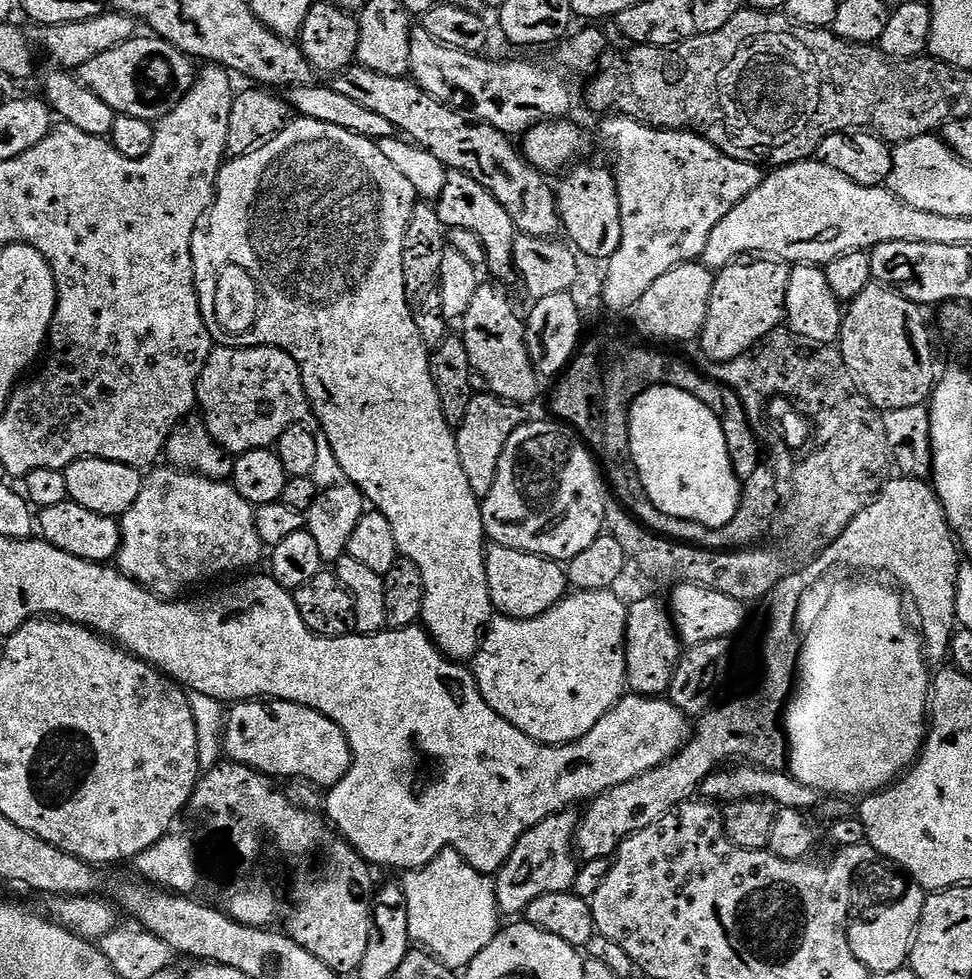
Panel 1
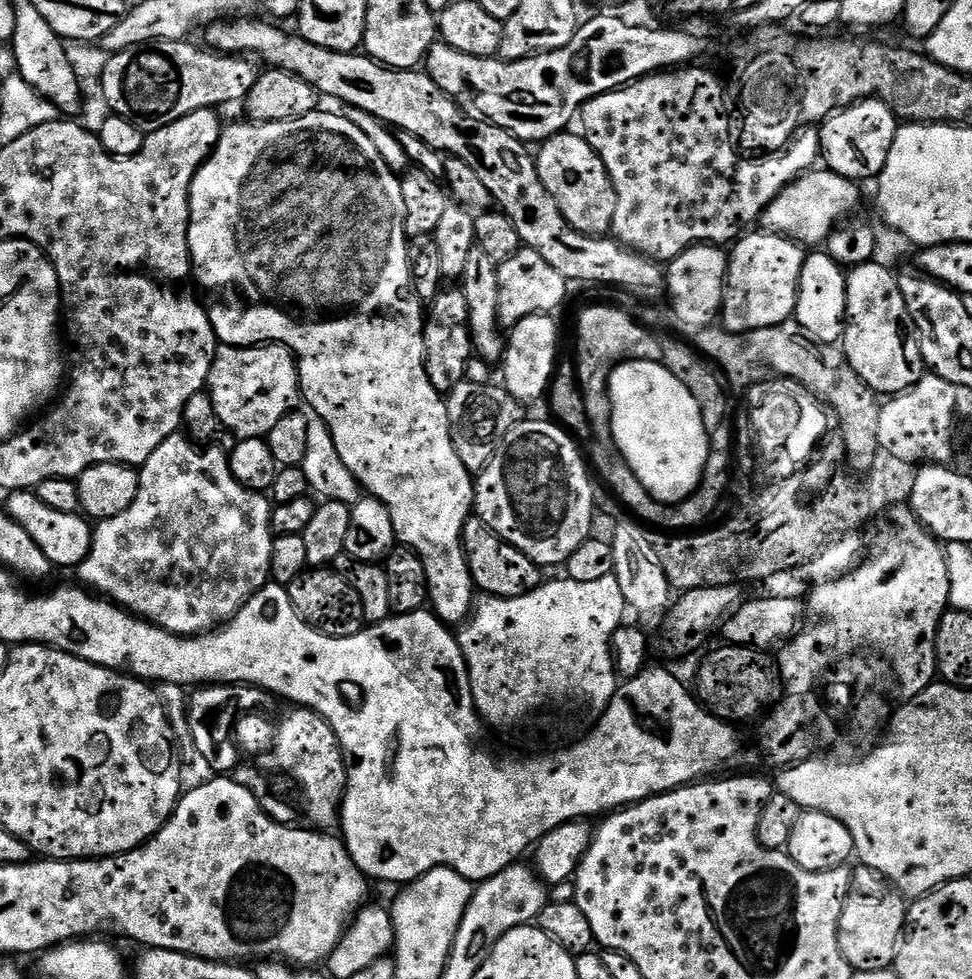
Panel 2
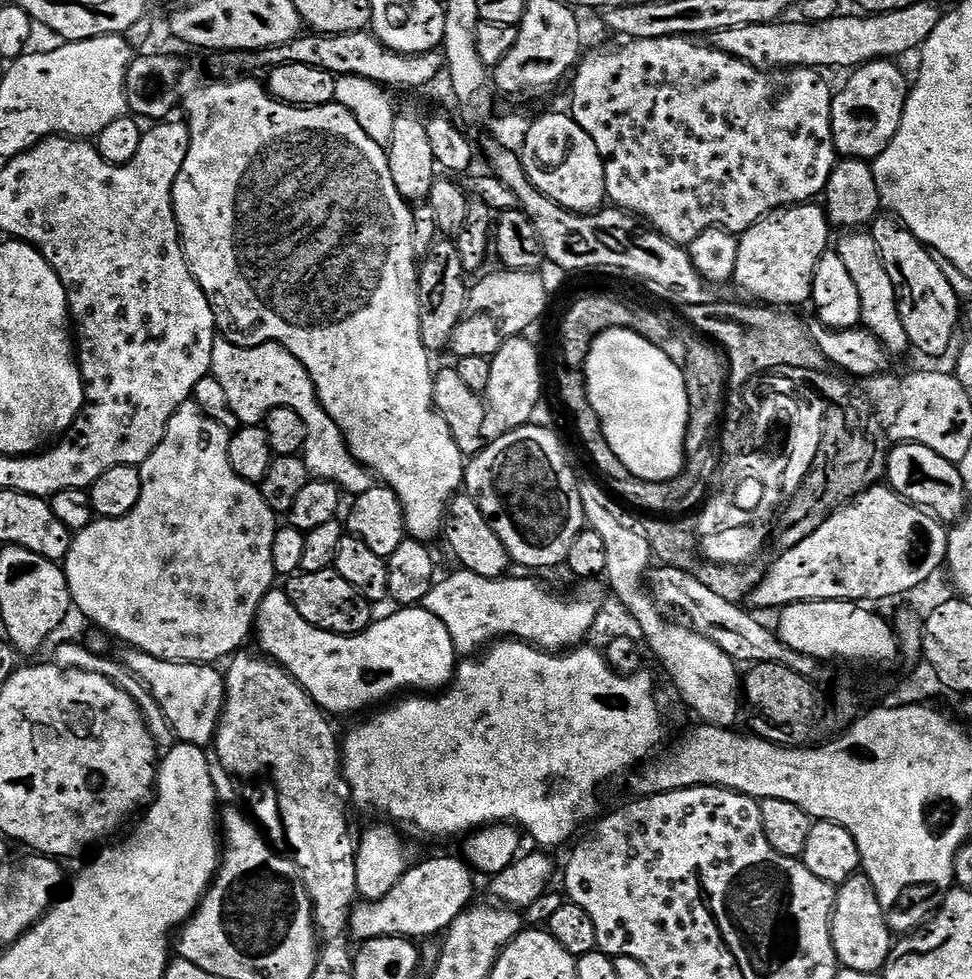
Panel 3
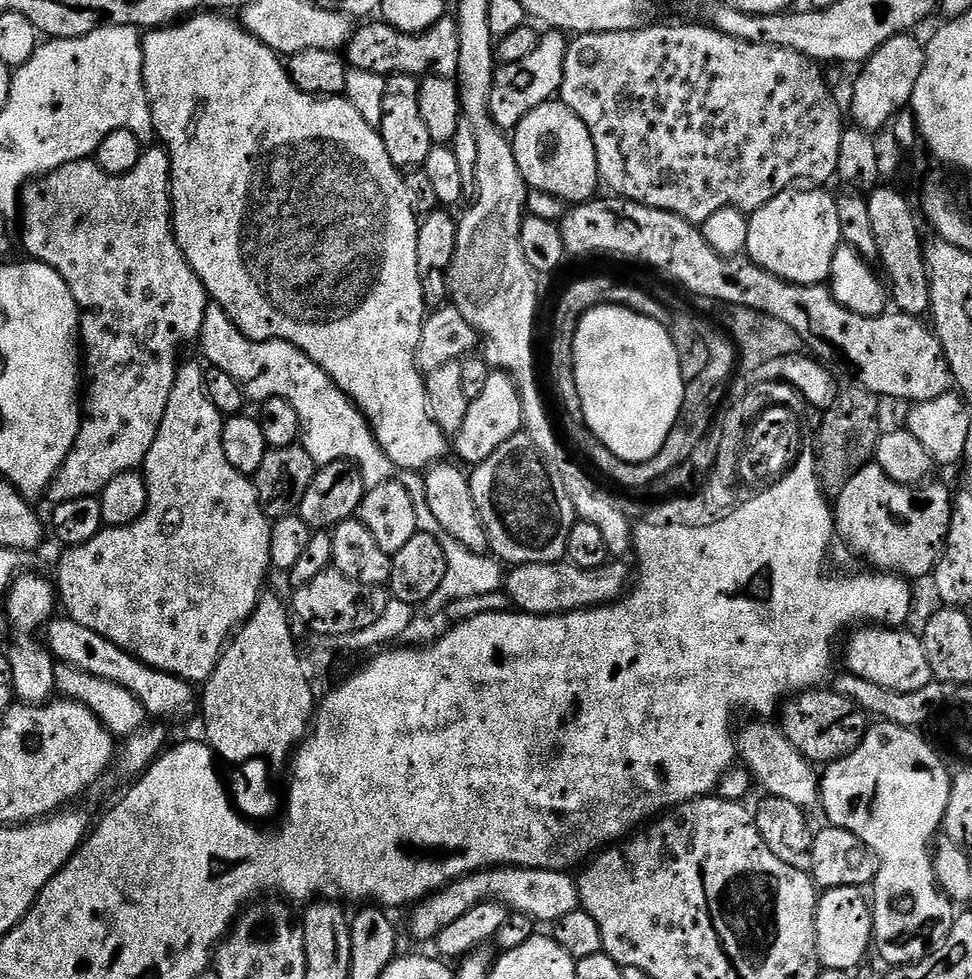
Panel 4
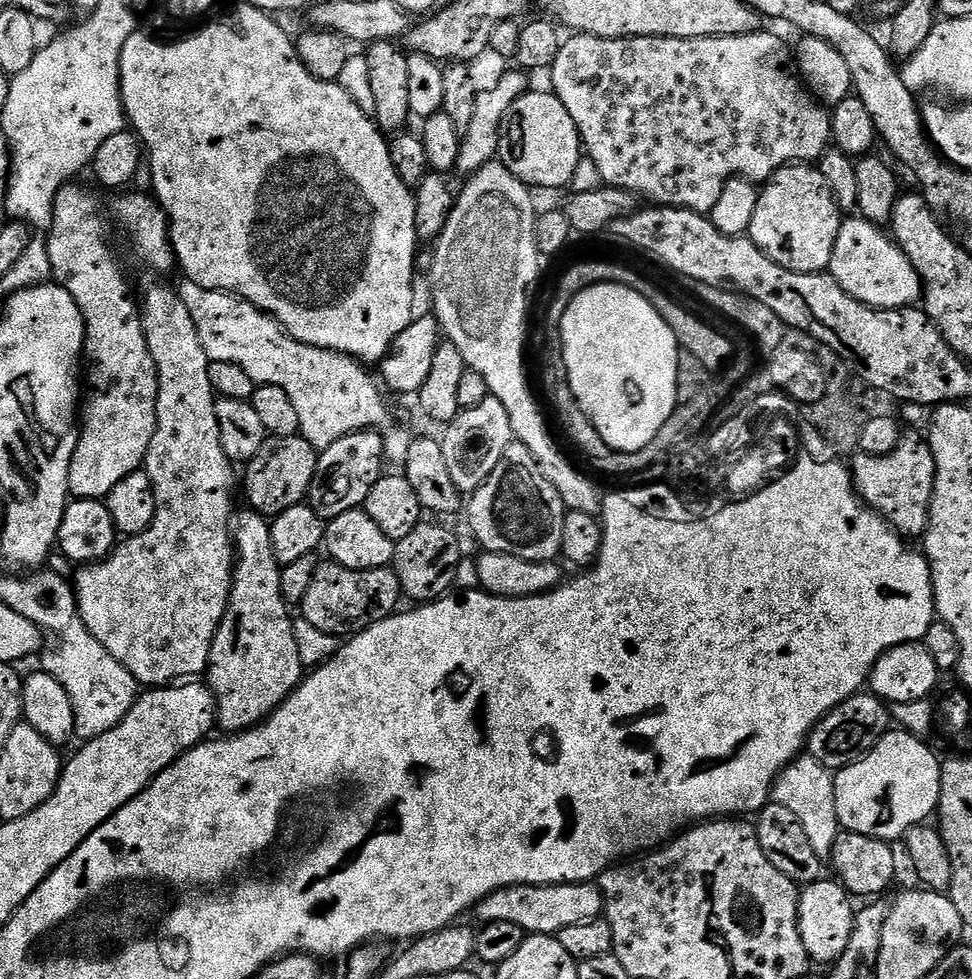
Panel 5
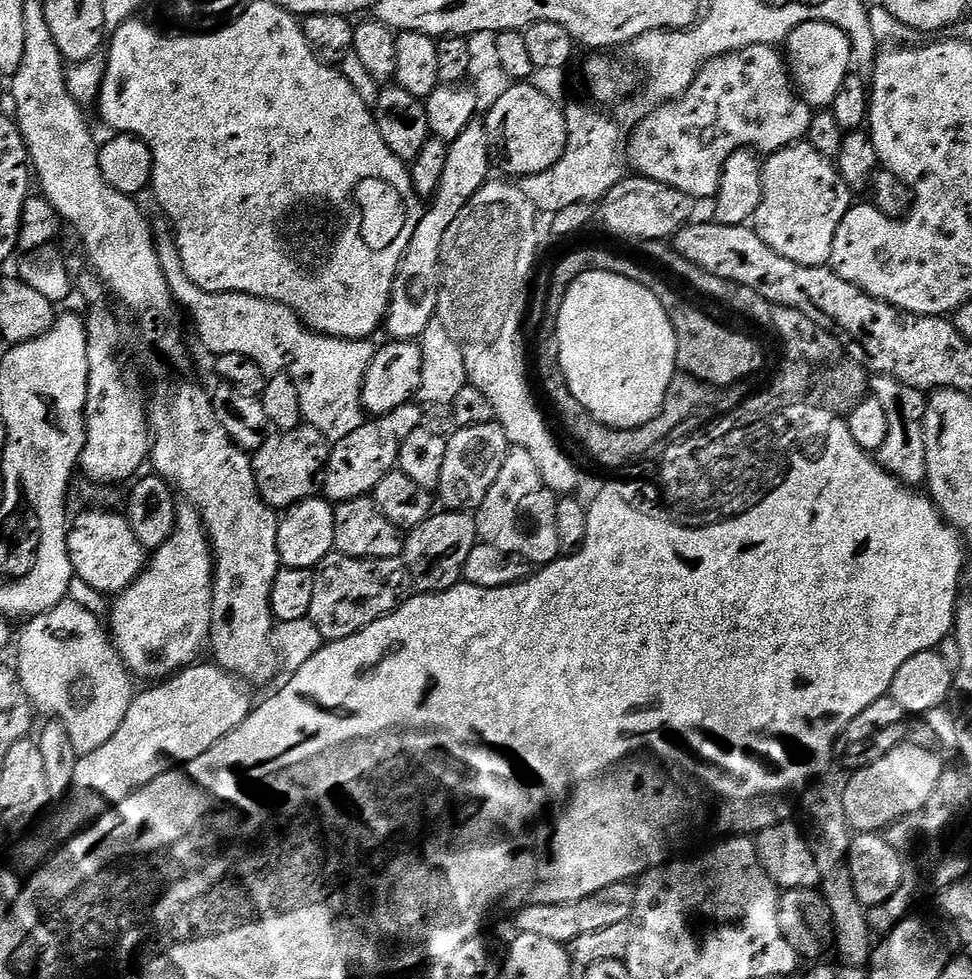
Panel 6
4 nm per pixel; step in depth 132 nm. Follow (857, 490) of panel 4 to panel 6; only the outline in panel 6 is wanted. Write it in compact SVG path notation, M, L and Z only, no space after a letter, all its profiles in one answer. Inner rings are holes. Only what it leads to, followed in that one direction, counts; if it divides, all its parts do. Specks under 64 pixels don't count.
M879 374L871 377L870 392L878 398L878 402L882 402L882 410L886 412L886 442L882 442L874 454L876 463L909 486L923 485L926 480L925 393L919 392L914 386L906 386L894 378Z

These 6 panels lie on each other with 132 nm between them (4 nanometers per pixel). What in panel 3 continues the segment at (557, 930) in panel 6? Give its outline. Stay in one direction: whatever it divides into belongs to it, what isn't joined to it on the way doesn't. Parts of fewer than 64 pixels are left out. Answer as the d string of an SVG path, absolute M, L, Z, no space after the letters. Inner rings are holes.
M459 855L457 856L432 856L421 864L413 863L403 878L390 890L390 894L386 894L380 900L357 903L352 910L350 925L354 936L356 932L357 941L363 942L383 936L402 936L406 940L421 942L420 940L426 939L427 936L439 937L447 932L448 927L473 903L472 895L476 892L477 877L473 869Z

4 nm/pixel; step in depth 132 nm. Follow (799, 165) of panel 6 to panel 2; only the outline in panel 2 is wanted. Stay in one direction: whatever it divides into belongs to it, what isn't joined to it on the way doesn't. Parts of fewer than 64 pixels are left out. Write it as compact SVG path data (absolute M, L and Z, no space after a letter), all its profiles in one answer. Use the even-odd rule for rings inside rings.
M759 231L741 235L730 248L722 324L733 334L747 334L785 324L796 315L805 249L796 241L787 240L785 236L778 236L775 232Z

